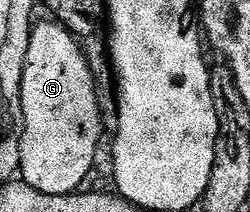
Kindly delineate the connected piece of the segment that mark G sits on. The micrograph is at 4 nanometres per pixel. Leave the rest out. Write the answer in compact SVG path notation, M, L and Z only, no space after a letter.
M46 19L43 25L35 24L30 30L28 53L22 68L22 116L20 118L22 164L20 166L20 177L21 180L27 181L32 187L36 187L36 191L44 191L44 195L64 195L81 190L83 188L82 180L89 175L90 168L94 165L94 156L98 153L98 140L102 137L102 113L98 110L98 93L94 90L94 77L90 74L90 65L86 62L81 47L77 44L81 45L73 33L69 33L63 25L59 25L50 19Z

